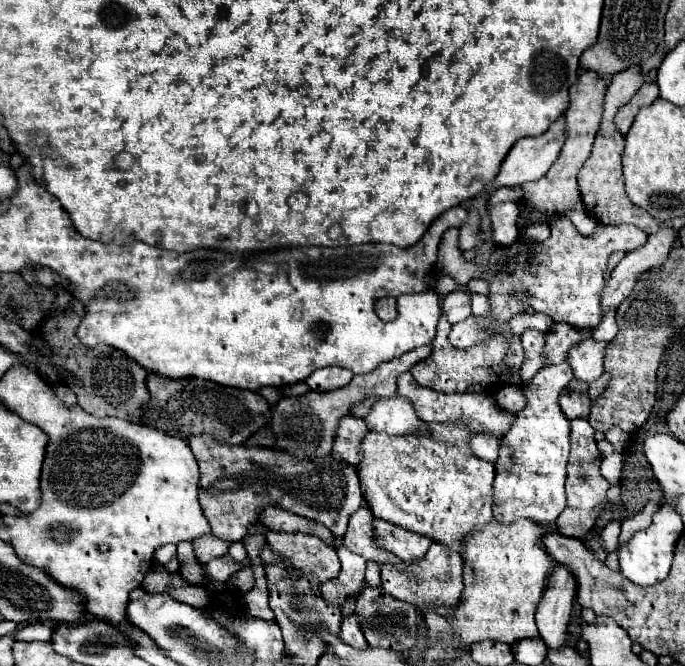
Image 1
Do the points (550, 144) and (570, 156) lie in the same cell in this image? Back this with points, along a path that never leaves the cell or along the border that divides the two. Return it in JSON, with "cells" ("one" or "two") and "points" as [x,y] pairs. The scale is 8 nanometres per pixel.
{"cells":"two","points":[[521,185],[526,182],[539,180],[550,170],[556,158],[560,155],[565,142],[565,114]]}

